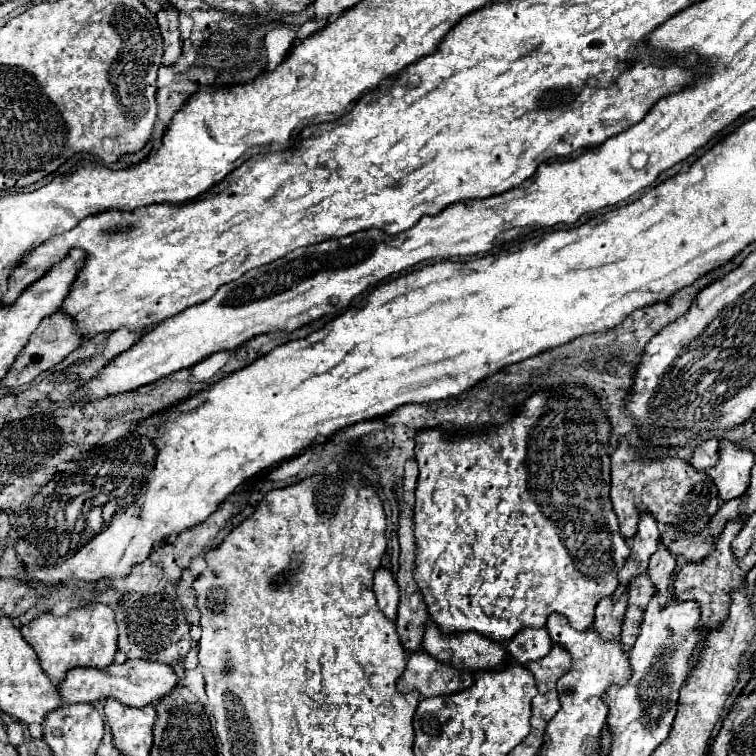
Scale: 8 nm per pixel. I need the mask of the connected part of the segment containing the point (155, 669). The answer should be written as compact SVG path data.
M126 660L124 664L110 664L108 668L96 670L96 668L72 668L66 672L66 678L58 684L58 694L66 704L78 704L78 702L96 702L98 698L118 698L126 706L146 706L156 704L162 696L166 696L174 686L178 684L178 676L172 666L162 662L150 662L150 660Z

